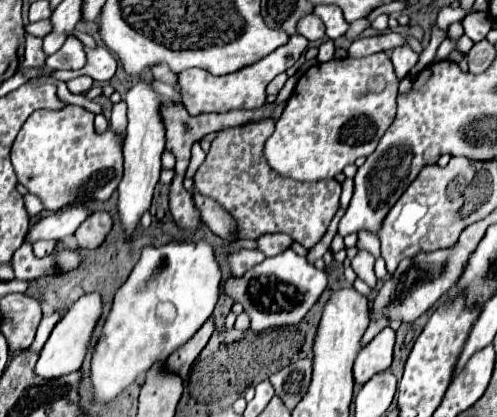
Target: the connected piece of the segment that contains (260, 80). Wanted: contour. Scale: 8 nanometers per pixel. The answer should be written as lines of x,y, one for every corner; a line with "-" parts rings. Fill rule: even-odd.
294,34
290,36
290,42
282,48
278,48
274,54
262,58
254,66
246,66
244,70
238,70
234,74
226,76
212,76
210,72
202,68
190,68
178,74
178,86
182,92
182,106
188,110
190,116
198,114
210,114
210,112
230,112
230,110
250,110
260,108
266,102
266,86
280,74
286,72
290,66
296,64
300,54
306,50
308,42
306,38

